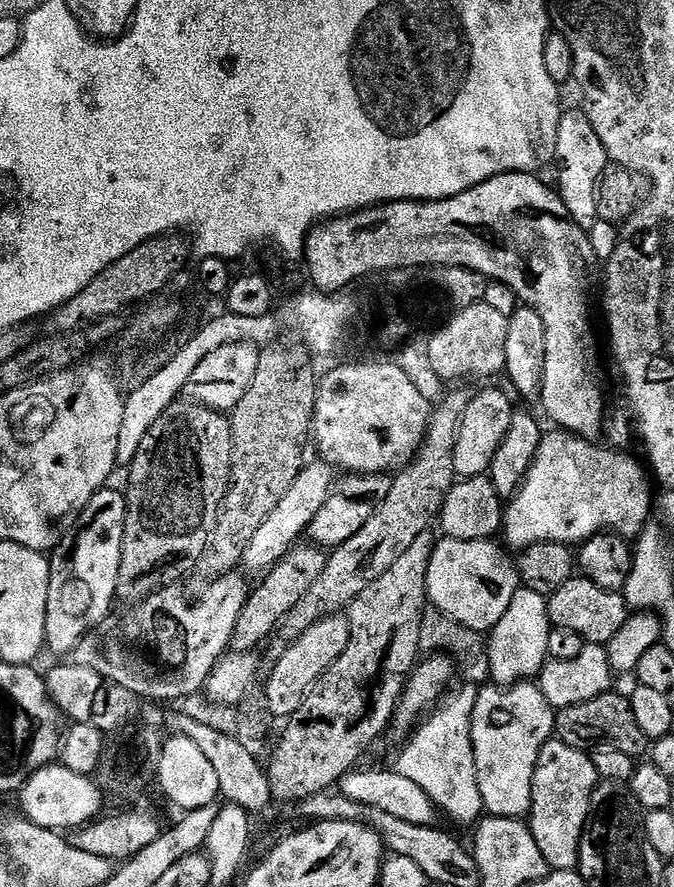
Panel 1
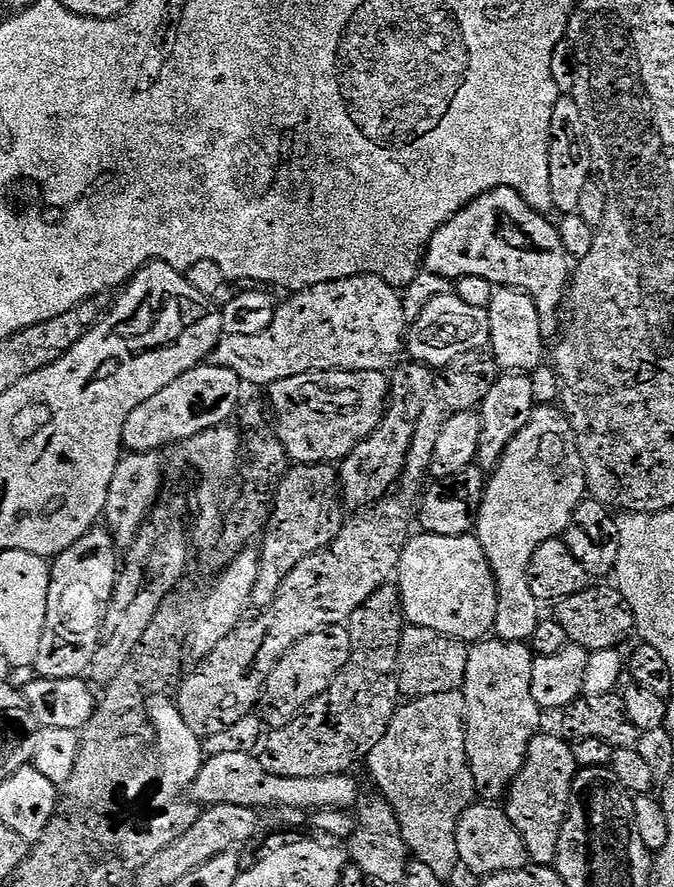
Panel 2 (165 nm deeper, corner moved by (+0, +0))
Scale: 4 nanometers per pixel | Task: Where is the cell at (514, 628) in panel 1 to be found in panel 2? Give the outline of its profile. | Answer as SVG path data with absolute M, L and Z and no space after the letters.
M536 414L504 447L504 455L491 469L482 489L482 499L474 512L474 524L477 529L488 528L486 551L496 582L494 636L497 640L528 642L535 632L538 604L526 583L530 554L542 542L557 537L556 518L569 519L576 500L567 484L556 480L559 464L560 436L552 429L550 417Z

